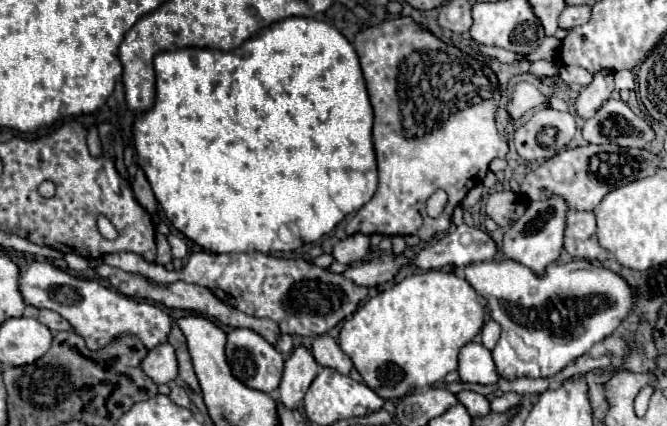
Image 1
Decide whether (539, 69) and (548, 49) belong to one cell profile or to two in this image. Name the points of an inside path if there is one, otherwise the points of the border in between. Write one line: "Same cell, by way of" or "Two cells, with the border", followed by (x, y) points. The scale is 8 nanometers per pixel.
Two cells, with the border (531, 64), (534, 61), (539, 60), (555, 62)

